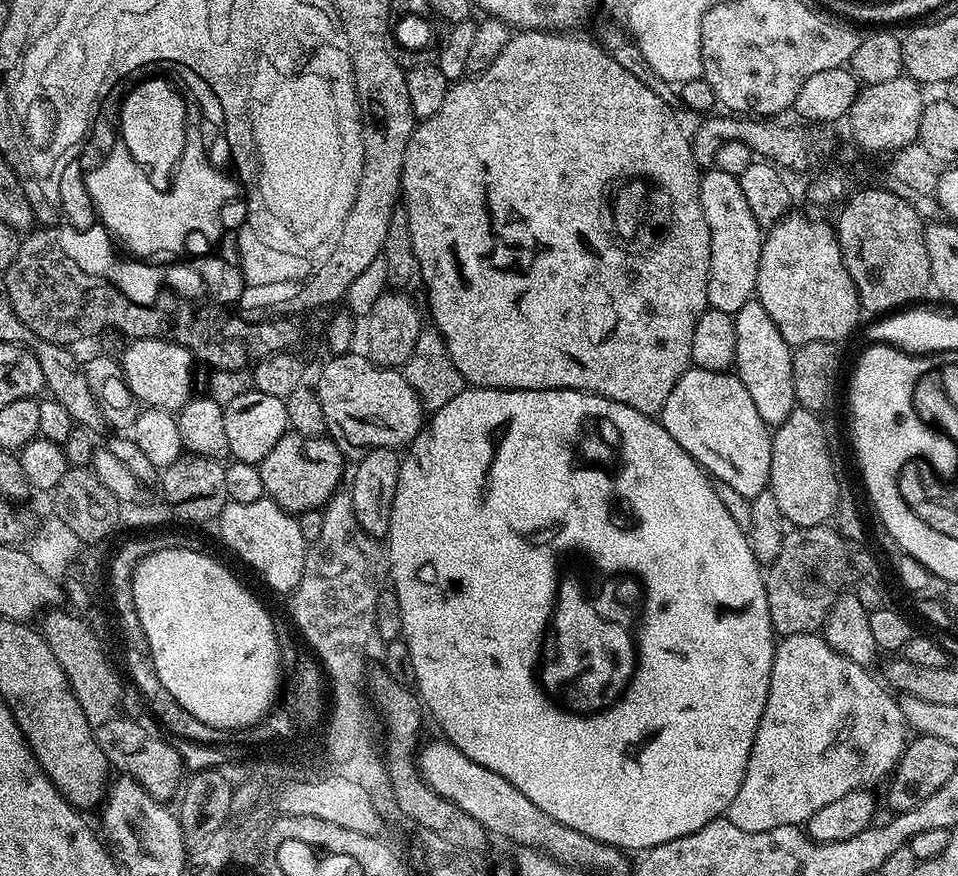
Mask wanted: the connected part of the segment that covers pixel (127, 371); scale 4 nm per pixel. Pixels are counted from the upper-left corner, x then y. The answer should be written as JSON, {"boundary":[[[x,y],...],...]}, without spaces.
{"boundary":[[[133,339],[122,355],[124,377],[130,390],[141,405],[150,408],[165,408],[168,412],[176,412],[185,402],[192,399],[192,360],[194,352],[184,344],[163,339]]]}

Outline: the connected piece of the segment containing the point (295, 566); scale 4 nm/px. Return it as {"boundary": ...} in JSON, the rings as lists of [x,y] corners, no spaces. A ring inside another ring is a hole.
{"boundary":[[[267,498],[258,502],[230,502],[218,517],[224,544],[244,564],[249,564],[276,592],[291,594],[302,582],[309,541],[302,538],[300,521],[291,512]]]}

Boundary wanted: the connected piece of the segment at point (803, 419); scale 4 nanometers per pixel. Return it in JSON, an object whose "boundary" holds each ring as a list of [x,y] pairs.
{"boundary":[[[798,406],[790,418],[775,425],[772,432],[772,461],[768,482],[785,521],[797,529],[813,528],[831,521],[837,511],[836,502],[842,490],[833,483],[824,444],[817,418],[809,408]]]}

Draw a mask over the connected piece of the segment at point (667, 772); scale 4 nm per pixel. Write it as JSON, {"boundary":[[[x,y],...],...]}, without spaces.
{"boundary":[[[465,387],[458,398],[446,402],[442,410],[427,417],[416,439],[411,442],[410,450],[412,456],[405,455],[400,461],[398,490],[394,494],[394,506],[386,537],[386,572],[390,577],[391,591],[398,594],[398,606],[402,606],[402,639],[408,647],[414,666],[415,691],[427,715],[429,712],[436,719],[437,726],[444,731],[441,732],[443,739],[462,750],[466,758],[478,762],[478,766],[486,766],[486,770],[502,774],[506,782],[522,790],[522,794],[526,794],[526,798],[530,798],[530,802],[534,802],[534,806],[538,806],[538,810],[545,812],[551,820],[556,820],[562,826],[570,826],[570,830],[578,830],[578,834],[586,834],[598,842],[621,850],[647,850],[662,842],[694,834],[702,830],[706,822],[721,819],[727,813],[730,802],[734,802],[734,794],[738,794],[738,786],[742,786],[742,778],[746,774],[758,722],[768,701],[772,655],[776,653],[777,641],[774,639],[770,610],[766,602],[762,564],[752,553],[746,532],[738,528],[726,507],[722,506],[721,499],[715,493],[715,483],[708,473],[694,458],[690,458],[690,454],[686,454],[686,450],[682,450],[682,446],[678,446],[678,442],[674,442],[674,438],[670,438],[659,419],[642,414],[630,406],[622,406],[622,402],[614,402],[604,396],[593,396],[591,392],[575,392],[572,388],[518,390]]]}

